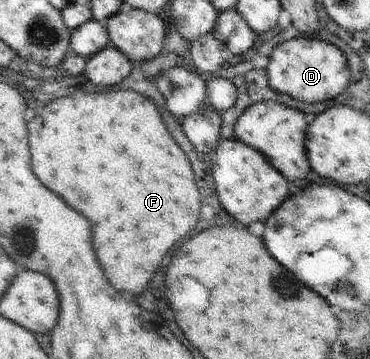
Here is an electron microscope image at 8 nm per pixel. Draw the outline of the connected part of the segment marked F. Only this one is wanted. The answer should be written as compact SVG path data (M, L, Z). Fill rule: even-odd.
M78 91L49 103L27 125L33 173L45 187L91 221L93 249L107 281L111 281L115 289L133 295L143 293L163 255L197 225L200 215L200 191L191 171L192 165L181 147L171 139L161 119L157 105L137 91Z

